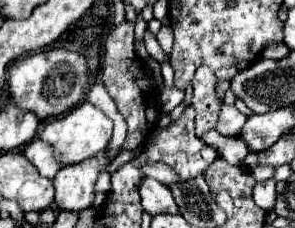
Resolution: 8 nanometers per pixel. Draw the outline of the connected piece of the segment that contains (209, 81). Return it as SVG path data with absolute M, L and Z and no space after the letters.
M201 66L195 72L195 78L193 78L193 108L197 112L195 126L197 126L199 138L205 132L217 128L221 98L217 94L217 78L207 66Z

